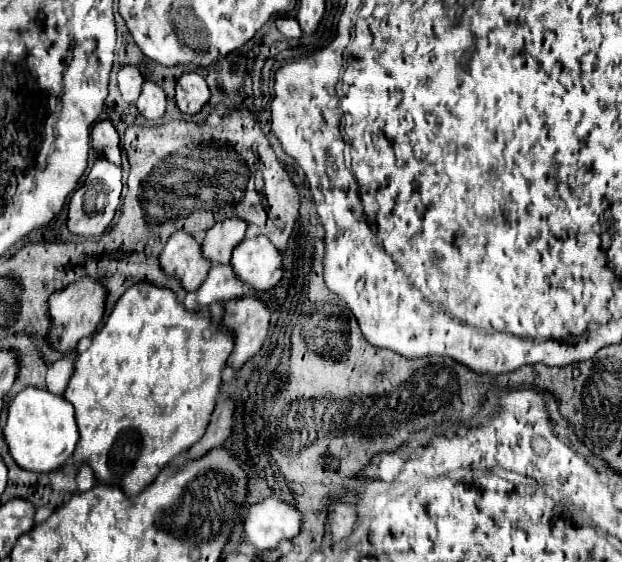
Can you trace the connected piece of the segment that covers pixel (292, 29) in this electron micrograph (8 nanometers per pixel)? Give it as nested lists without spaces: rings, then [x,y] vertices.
[[[279,17],[275,23],[277,23],[277,29],[279,29],[287,39],[297,39],[297,37],[301,37],[301,29],[299,29],[297,19],[293,19],[293,17]]]

